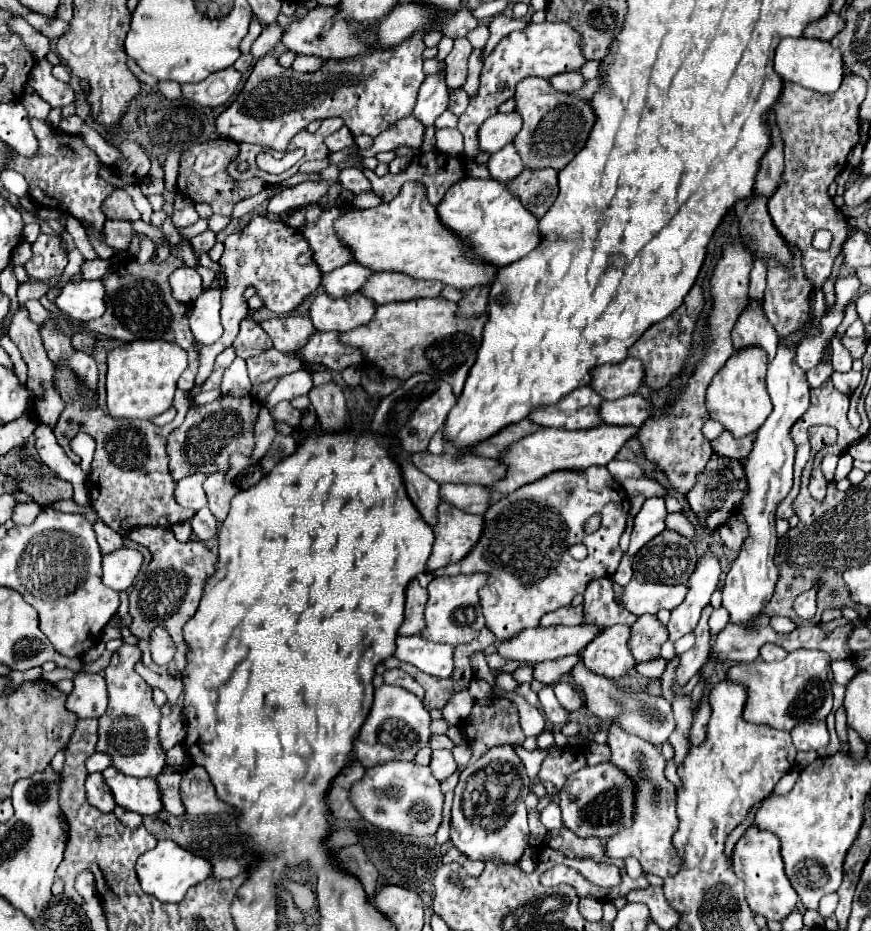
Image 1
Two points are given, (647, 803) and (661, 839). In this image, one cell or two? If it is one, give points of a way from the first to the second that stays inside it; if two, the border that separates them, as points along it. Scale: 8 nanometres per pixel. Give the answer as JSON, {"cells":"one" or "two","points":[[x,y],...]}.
{"cells":"one","points":[[654,821]]}

